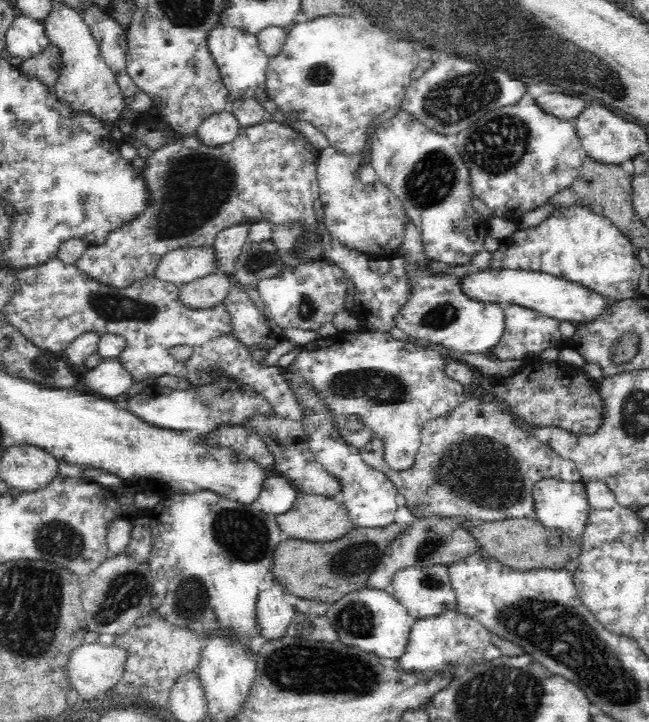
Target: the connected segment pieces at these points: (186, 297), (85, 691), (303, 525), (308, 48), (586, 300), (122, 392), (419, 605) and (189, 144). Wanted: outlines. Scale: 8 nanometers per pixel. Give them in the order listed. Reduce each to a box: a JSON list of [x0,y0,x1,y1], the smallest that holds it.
[[175,270,230,308],[69,641,130,704],[277,491,353,541],[266,16,418,152],[463,268,606,325],[82,356,136,399],[391,561,457,620],[74,121,319,288]]

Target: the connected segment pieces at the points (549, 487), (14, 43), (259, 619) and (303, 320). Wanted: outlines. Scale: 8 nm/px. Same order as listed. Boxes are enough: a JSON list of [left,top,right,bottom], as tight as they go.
[[533,480,589,540],[6,11,50,59],[254,584,297,640],[256,258,348,330]]

